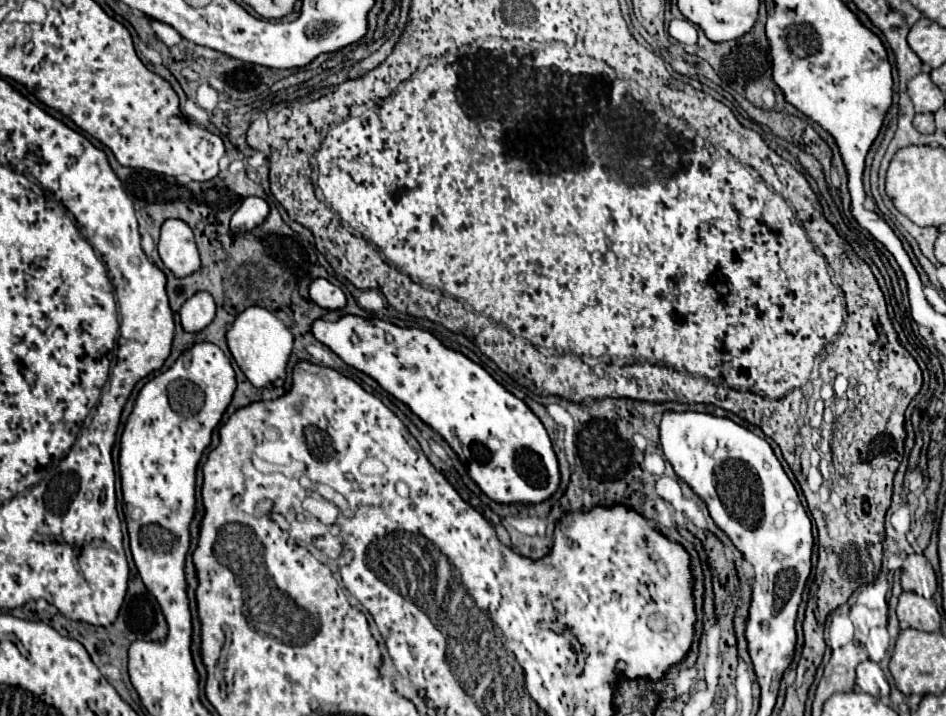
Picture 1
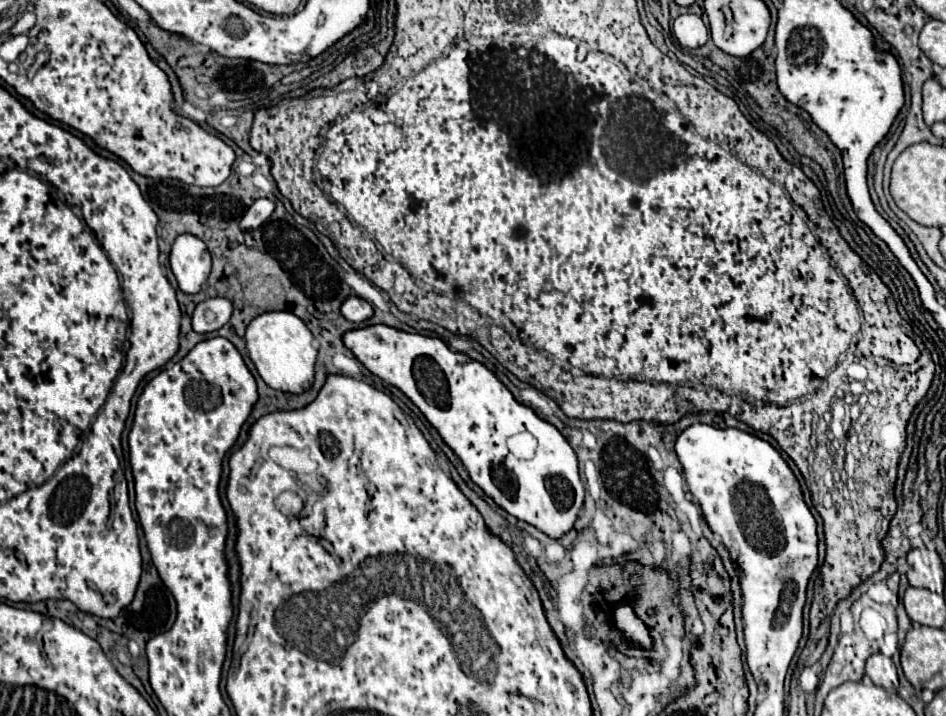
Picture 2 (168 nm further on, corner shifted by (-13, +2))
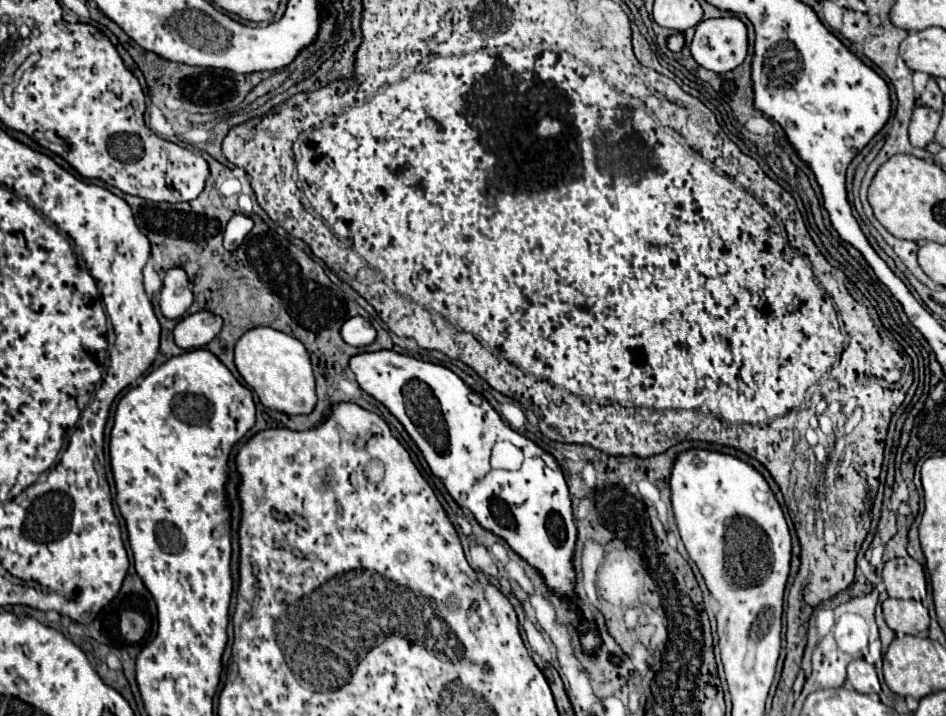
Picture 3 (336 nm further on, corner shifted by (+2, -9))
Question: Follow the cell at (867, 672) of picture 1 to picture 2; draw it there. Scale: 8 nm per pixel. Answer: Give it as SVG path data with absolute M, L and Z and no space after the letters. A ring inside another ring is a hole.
M875 652L867 658L867 666L865 666L865 674L867 678L885 688L885 690L891 690L891 688L897 688L899 686L899 680L897 680L897 668L893 664L891 658L883 656L881 652Z

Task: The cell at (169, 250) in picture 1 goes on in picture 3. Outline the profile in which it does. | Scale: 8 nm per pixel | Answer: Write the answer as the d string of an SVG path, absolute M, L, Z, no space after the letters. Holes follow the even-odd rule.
M172 267L166 271L160 291L160 309L164 317L178 319L192 305L192 291L188 275L182 267Z

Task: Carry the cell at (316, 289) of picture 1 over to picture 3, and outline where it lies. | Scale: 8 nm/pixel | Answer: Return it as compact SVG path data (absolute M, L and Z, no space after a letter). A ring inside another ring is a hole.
M350 317L350 319L344 321L344 327L340 329L340 335L348 345L362 347L362 345L368 345L376 339L376 329L364 317Z

